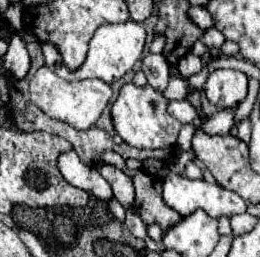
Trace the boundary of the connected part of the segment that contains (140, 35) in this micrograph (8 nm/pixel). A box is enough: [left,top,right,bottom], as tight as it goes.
[42,20,146,82]

